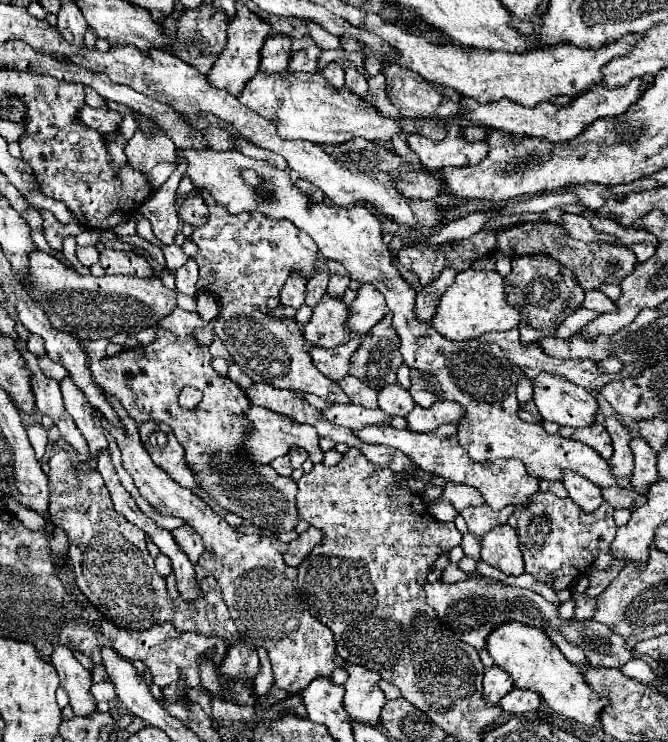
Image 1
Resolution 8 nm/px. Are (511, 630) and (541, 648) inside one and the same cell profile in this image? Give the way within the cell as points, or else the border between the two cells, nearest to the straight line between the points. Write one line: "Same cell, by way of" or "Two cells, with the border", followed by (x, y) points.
Same cell, by way of (526, 636)

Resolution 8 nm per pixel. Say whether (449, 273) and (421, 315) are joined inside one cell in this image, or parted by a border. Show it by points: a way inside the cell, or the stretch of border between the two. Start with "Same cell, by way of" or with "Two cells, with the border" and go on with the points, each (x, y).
Same cell, by way of (435, 295)

